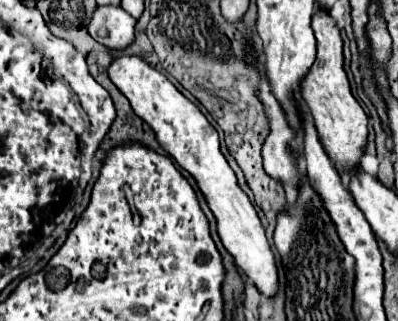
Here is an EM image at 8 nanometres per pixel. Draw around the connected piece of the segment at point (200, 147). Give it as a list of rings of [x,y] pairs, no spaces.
[[[121,56],[109,66],[109,76],[113,84],[129,98],[135,114],[153,128],[159,144],[197,180],[199,190],[205,194],[207,204],[217,218],[219,238],[227,252],[235,258],[235,264],[255,282],[261,294],[273,296],[277,292],[275,256],[251,200],[237,186],[235,172],[219,150],[217,130],[211,126],[205,114],[167,80],[165,74],[151,68],[145,60],[137,56]]]

